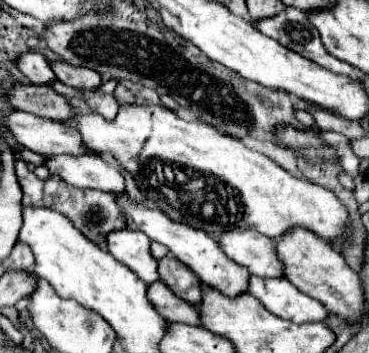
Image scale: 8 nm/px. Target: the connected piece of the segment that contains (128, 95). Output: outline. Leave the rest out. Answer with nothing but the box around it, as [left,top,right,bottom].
[114,84,135,104]

